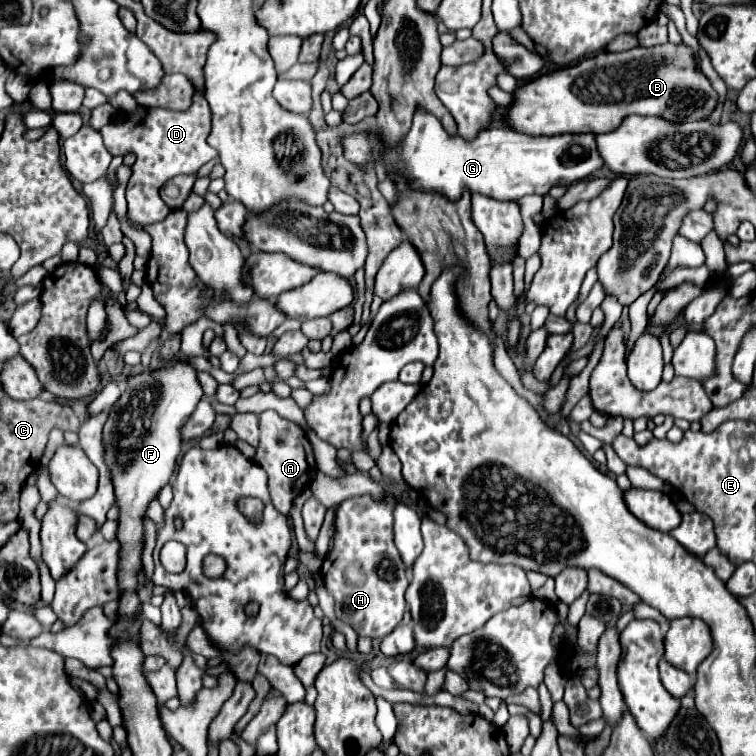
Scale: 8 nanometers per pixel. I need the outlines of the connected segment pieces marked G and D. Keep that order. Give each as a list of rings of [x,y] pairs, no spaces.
[[[420,105],[414,111],[408,135],[398,145],[386,145],[378,129],[372,129],[342,135],[342,149],[346,161],[362,169],[366,169],[368,161],[378,159],[388,175],[406,179],[410,189],[436,193],[448,201],[458,201],[466,189],[496,201],[516,201],[534,193],[546,195],[554,185],[572,185],[602,169],[602,159],[590,133],[532,137],[500,127],[484,129],[476,135],[476,139],[468,141],[458,133],[450,135],[442,123]]]
[[[196,93],[194,95],[194,103],[190,107],[190,111],[184,111],[184,113],[178,113],[178,111],[162,111],[162,109],[144,109],[140,107],[136,113],[122,113],[118,115],[114,121],[110,121],[108,125],[104,125],[100,129],[102,137],[104,137],[104,145],[106,149],[112,153],[112,155],[126,155],[130,151],[136,153],[136,163],[132,165],[132,177],[128,181],[128,187],[126,187],[126,199],[128,199],[128,217],[134,225],[150,225],[150,223],[158,223],[160,219],[166,219],[166,215],[170,213],[170,207],[160,201],[160,187],[170,179],[170,177],[176,177],[176,175],[182,175],[182,173],[198,173],[198,169],[208,163],[210,159],[218,157],[218,151],[214,151],[208,143],[206,143],[206,137],[210,135],[210,129],[212,129],[212,111],[204,99],[202,93]]]

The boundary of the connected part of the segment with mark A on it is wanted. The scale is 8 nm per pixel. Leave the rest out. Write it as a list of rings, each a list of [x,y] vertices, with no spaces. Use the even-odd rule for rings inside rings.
[[[268,409],[260,413],[260,445],[256,447],[256,457],[254,461],[268,473],[268,487],[270,487],[270,501],[272,505],[288,515],[292,501],[296,495],[302,493],[306,485],[316,475],[316,461],[314,461],[314,451],[312,445],[304,433],[302,427],[296,423],[280,417],[276,411]]]

